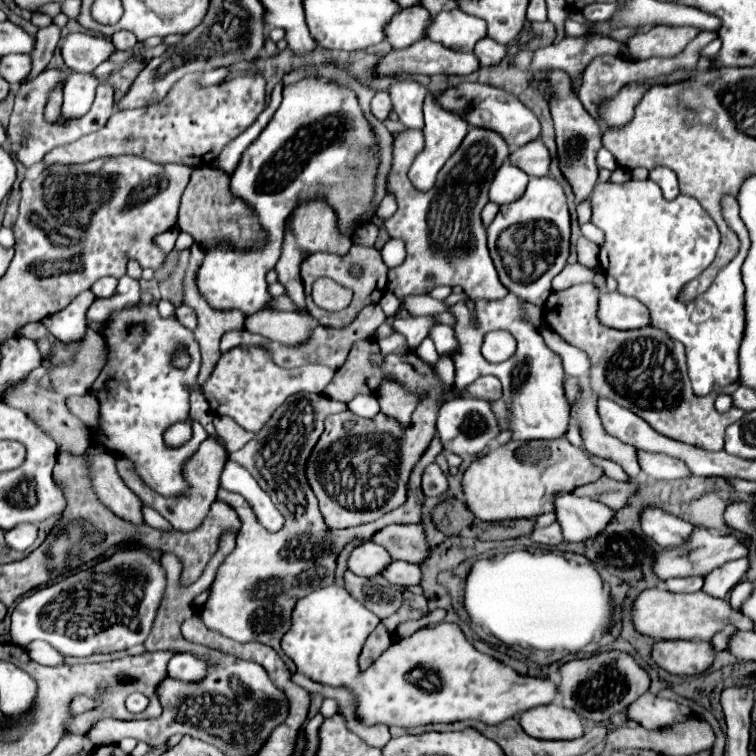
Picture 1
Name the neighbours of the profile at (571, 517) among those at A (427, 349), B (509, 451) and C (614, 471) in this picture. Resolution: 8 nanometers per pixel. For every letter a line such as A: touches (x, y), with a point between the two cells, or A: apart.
A: apart
B: touches (558, 495)
C: apart

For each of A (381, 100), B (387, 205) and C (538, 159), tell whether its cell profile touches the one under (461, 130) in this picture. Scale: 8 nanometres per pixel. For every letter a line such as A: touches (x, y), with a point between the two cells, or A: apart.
A: apart
B: apart
C: apart

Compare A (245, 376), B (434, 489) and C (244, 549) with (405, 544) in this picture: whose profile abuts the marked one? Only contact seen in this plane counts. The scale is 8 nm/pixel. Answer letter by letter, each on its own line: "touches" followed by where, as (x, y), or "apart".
A: apart
B: apart
C: touches (393, 523)

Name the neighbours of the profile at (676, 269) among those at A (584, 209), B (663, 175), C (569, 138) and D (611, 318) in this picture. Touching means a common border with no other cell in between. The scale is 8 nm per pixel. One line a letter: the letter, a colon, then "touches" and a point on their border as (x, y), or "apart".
A: touches (591, 210)
B: touches (661, 190)
C: touches (592, 190)
D: touches (639, 301)

